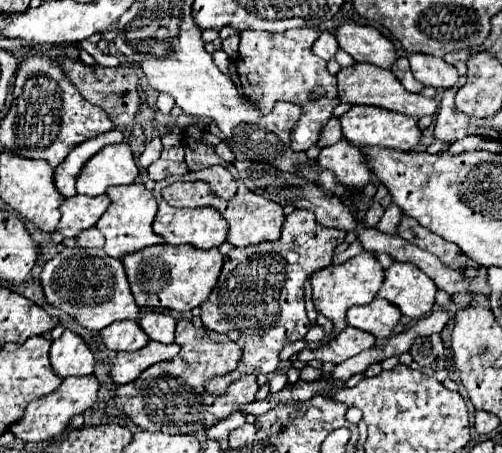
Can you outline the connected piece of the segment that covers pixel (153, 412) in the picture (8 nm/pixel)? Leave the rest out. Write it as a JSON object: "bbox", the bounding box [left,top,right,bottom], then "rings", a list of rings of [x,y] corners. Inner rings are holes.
{"bbox":[116,324,258,434],"rings":[[[178,324],[176,342],[182,344],[182,350],[176,358],[158,362],[144,370],[134,382],[116,388],[116,408],[122,410],[136,426],[148,432],[196,434],[198,430],[214,426],[254,400],[258,390],[256,378],[240,378],[232,382],[224,396],[206,392],[208,380],[226,376],[228,372],[236,370],[238,362],[242,360],[242,348],[226,334],[208,328],[196,328],[194,324]]]}

